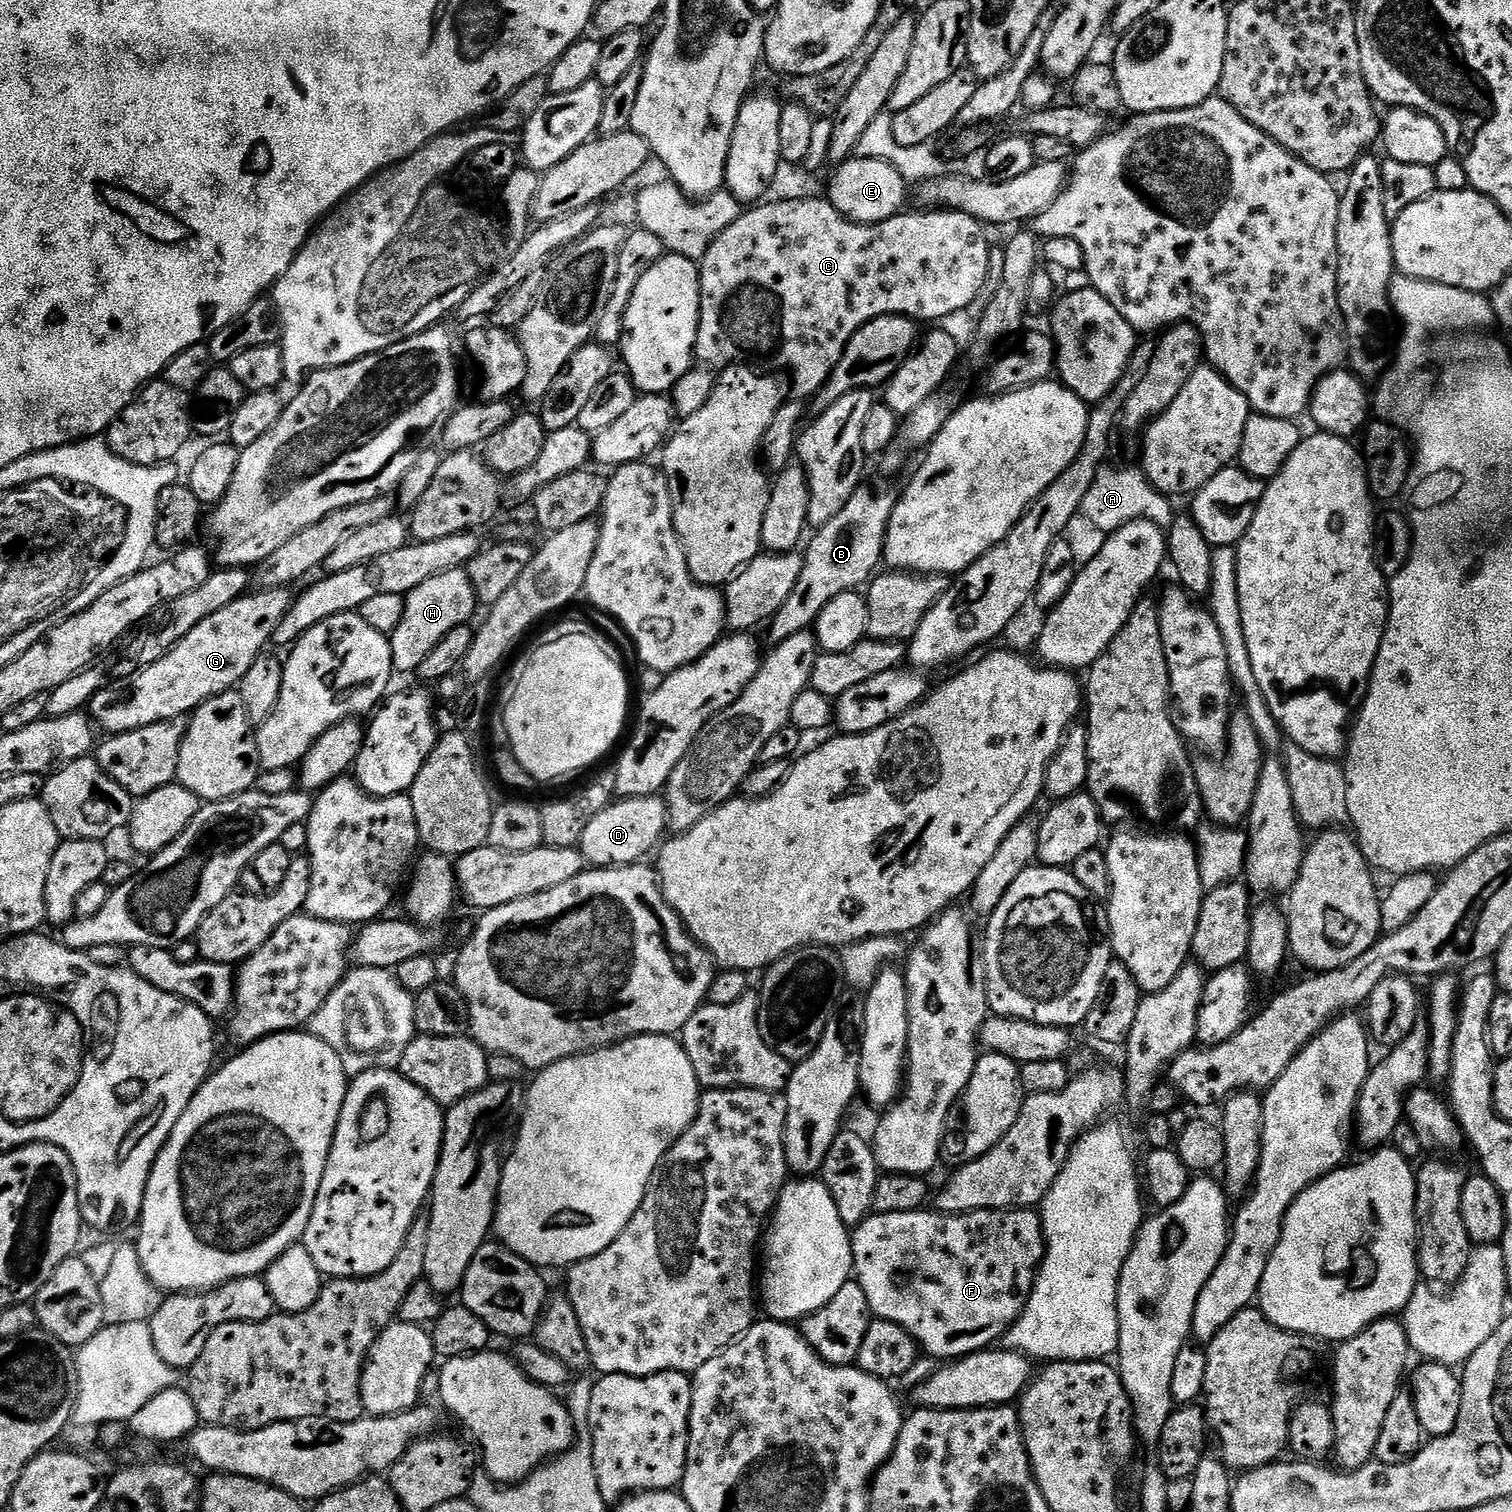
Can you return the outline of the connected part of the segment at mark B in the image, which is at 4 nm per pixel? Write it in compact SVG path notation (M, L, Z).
M861 486L856 489L850 502L846 502L846 506L842 506L830 522L826 522L826 526L811 533L812 541L810 536L808 549L806 544L802 552L802 574L798 574L798 582L794 582L790 598L782 602L767 625L766 631L773 645L786 642L786 638L794 638L794 634L799 632L809 631L815 625L818 614L826 610L826 602L830 602L830 598L855 592L873 579L884 559L884 539L897 499L897 489Z

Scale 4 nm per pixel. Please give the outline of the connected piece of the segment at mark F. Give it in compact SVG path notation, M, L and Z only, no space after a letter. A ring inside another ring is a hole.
M999 1208L959 1214L945 1214L935 1210L921 1210L906 1214L872 1214L855 1225L851 1237L854 1279L866 1293L866 1302L872 1307L873 1317L889 1320L902 1326L915 1338L917 1345L923 1351L924 1348L928 1351L925 1353L929 1357L940 1362L952 1362L959 1357L970 1355L971 1352L991 1349L995 1345L992 1343L995 1340L997 1343L1009 1326L1022 1314L1036 1281L1036 1271L1040 1269L1040 1262L1044 1259L1044 1227L1040 1221L1039 1211L1030 1208Z

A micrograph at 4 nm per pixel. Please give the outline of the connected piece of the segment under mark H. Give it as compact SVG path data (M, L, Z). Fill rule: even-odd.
M455 568L446 574L426 578L422 586L404 597L402 622L398 622L396 629L390 633L393 669L397 673L415 673L416 668L422 666L426 654L430 654L430 650L434 650L434 646L438 646L438 642L442 642L442 638L450 634L450 630L471 621L476 608L478 609L478 601L474 586L464 568Z

